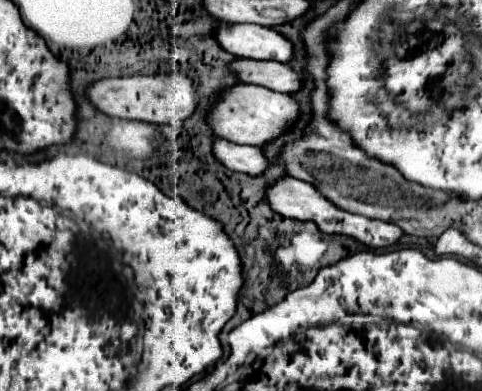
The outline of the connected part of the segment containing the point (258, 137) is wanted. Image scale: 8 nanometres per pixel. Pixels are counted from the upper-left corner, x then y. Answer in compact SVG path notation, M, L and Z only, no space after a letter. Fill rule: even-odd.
M235 85L227 89L223 97L213 103L213 111L209 115L211 129L217 133L217 137L253 147L263 147L283 133L289 133L299 119L301 107L291 95L281 95L257 85Z

